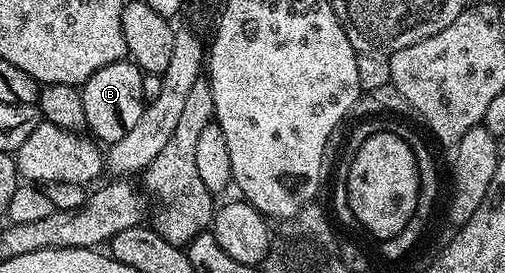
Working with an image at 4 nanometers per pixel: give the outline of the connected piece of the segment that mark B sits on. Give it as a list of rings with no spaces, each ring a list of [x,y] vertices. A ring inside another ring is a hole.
[[[130,60],[106,64],[106,68],[98,68],[94,76],[83,82],[79,87],[82,112],[86,112],[86,127],[93,139],[111,144],[122,140],[122,136],[126,136],[126,132],[138,124],[146,105],[141,88],[142,72]]]

